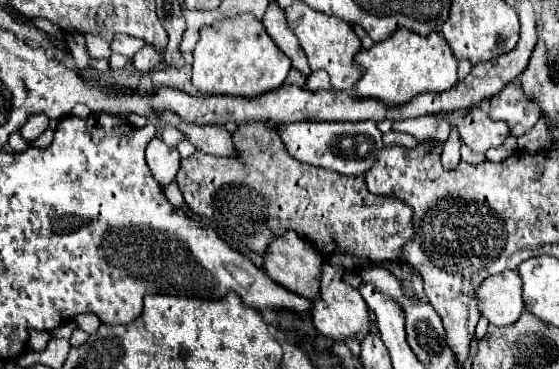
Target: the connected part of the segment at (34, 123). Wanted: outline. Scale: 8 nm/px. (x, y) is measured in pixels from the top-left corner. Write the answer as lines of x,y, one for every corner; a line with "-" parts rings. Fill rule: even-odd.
32,115
32,119
28,119
28,123
24,123
24,127
20,127
20,135
24,141
32,143
36,141
44,131
48,129
48,119
44,119
44,115

